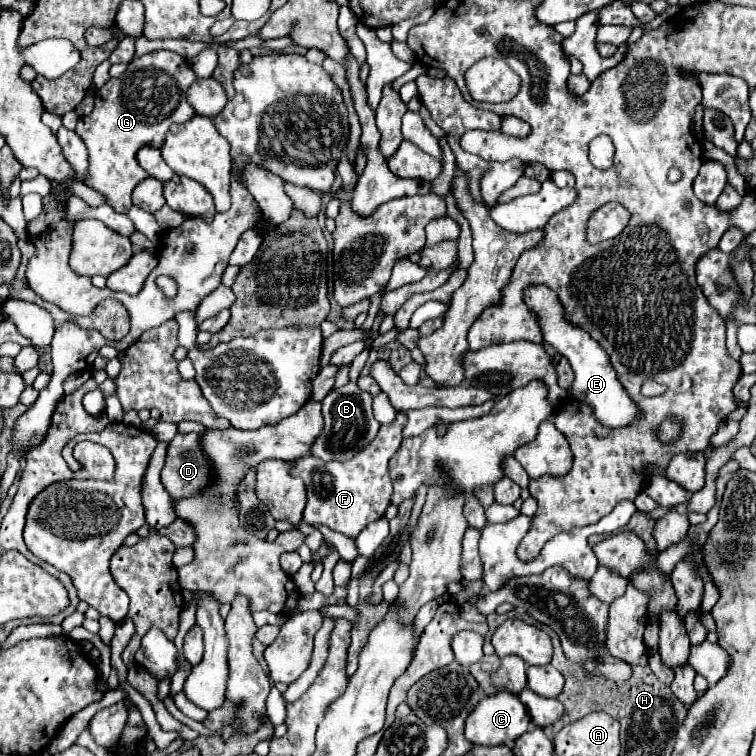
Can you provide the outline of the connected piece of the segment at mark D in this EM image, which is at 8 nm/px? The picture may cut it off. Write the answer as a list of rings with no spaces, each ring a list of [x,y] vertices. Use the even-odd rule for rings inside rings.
[[[177,433],[169,443],[161,481],[173,499],[201,495],[217,483],[217,475],[201,447],[197,433]]]

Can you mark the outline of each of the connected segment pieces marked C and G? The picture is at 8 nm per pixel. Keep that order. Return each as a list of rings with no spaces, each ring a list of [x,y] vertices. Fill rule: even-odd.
[[[499,691],[493,697],[485,697],[479,701],[475,711],[465,721],[465,737],[473,745],[496,746],[504,743],[513,743],[525,731],[529,731],[531,719],[527,707],[521,703],[519,695],[509,691]]]
[[[173,51],[147,53],[131,61],[121,77],[109,79],[95,95],[93,113],[79,119],[75,133],[89,151],[87,185],[105,195],[115,211],[127,213],[135,185],[147,177],[135,159],[137,151],[145,145],[161,147],[171,123],[185,123],[195,115],[187,103],[187,89],[195,79],[181,55]]]

